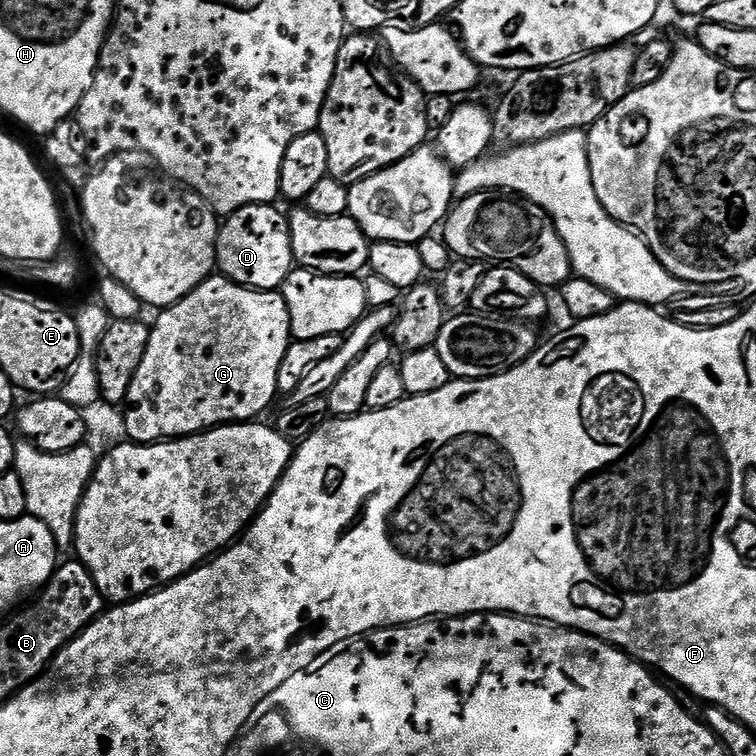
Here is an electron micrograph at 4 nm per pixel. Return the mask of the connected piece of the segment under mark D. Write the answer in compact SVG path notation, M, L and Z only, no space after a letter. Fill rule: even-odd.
M276 204L242 206L242 210L230 214L219 225L216 233L216 268L235 284L256 288L260 292L274 292L283 289L286 278L293 270L294 261L288 216L280 213L278 209Z

